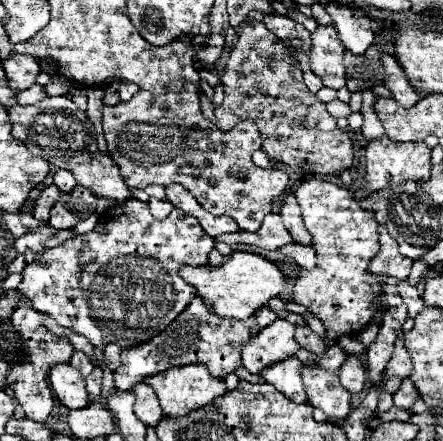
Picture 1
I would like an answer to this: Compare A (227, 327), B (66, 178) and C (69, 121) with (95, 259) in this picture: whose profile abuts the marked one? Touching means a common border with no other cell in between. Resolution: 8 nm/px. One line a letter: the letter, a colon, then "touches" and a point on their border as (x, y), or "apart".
A: touches (161, 330)
B: apart
C: touches (120, 203)

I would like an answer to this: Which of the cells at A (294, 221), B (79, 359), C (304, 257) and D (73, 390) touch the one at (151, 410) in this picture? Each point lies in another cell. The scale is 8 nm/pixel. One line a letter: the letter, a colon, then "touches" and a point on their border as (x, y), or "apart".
A: apart
B: apart
C: apart
D: apart

